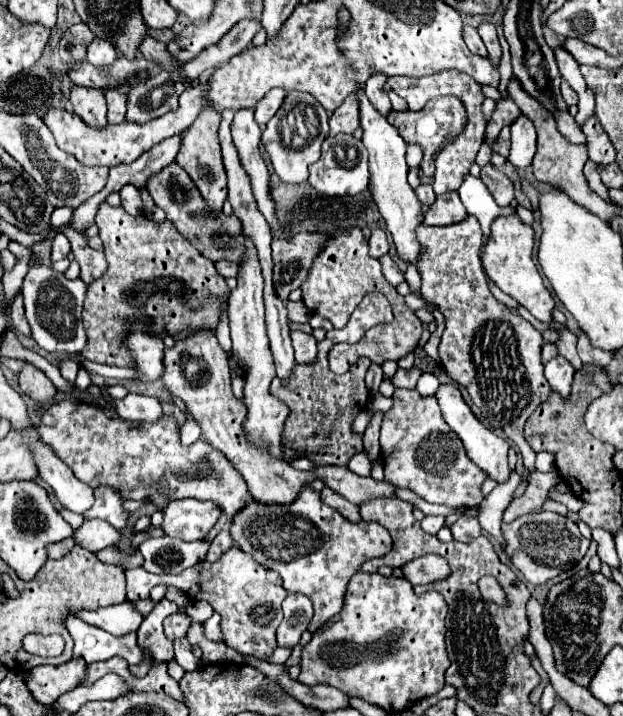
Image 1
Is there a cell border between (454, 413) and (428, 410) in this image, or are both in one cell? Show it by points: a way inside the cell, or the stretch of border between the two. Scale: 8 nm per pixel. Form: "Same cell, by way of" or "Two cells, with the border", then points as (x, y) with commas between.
Two cells, with the border (435, 396), (437, 404), (440, 404), (441, 414), (444, 416), (445, 422), (456, 433), (457, 438), (460, 438), (465, 454), (474, 464)

